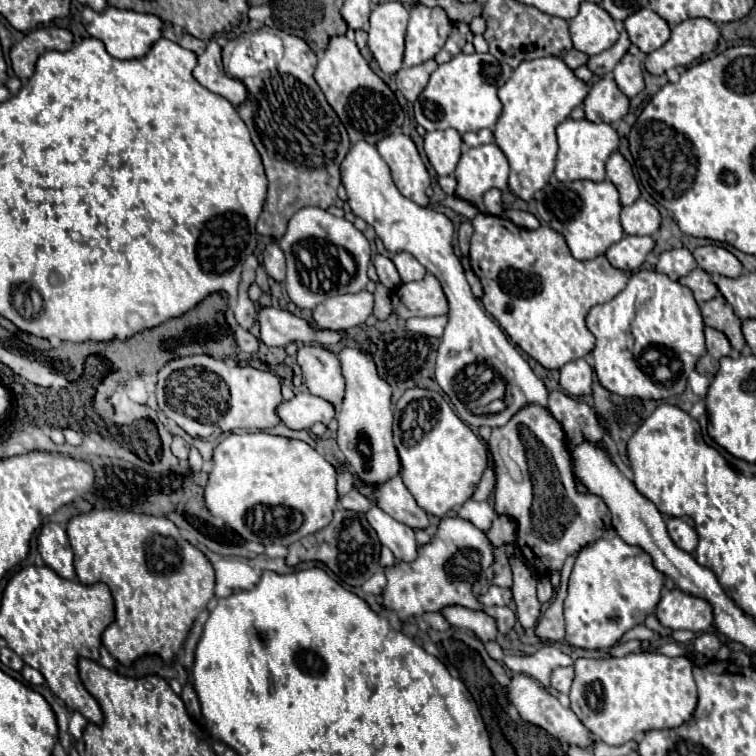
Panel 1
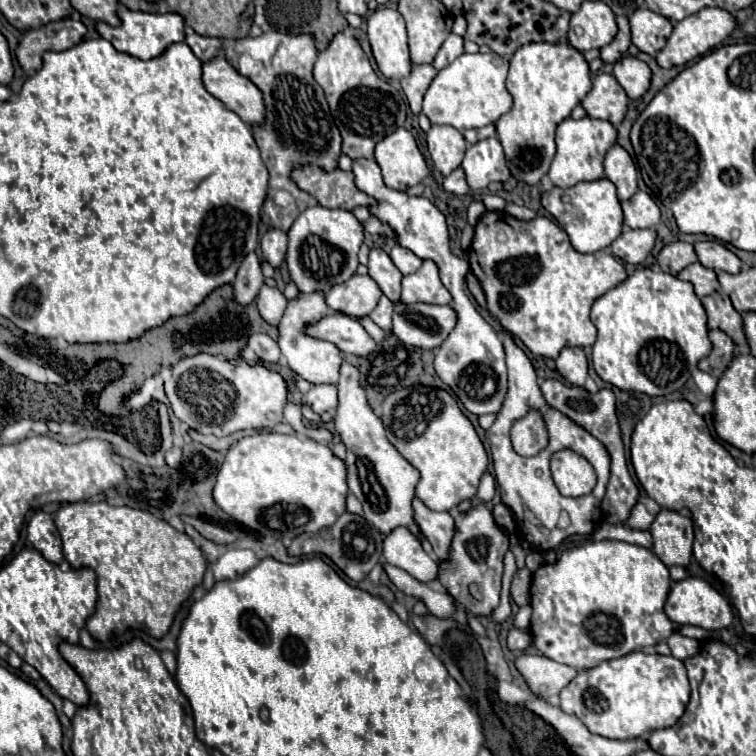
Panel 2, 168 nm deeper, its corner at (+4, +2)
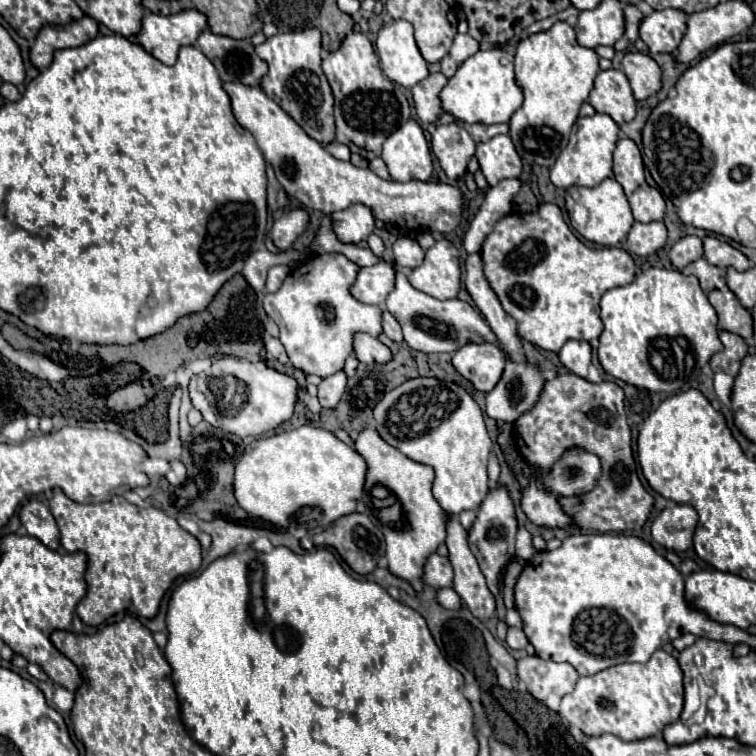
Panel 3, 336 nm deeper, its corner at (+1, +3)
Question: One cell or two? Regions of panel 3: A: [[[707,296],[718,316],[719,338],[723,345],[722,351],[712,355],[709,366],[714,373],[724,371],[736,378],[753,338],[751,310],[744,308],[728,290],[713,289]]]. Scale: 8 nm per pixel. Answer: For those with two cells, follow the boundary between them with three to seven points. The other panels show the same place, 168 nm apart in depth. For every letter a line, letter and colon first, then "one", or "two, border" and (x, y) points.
A: two, border (719, 330), (734, 332), (748, 342)

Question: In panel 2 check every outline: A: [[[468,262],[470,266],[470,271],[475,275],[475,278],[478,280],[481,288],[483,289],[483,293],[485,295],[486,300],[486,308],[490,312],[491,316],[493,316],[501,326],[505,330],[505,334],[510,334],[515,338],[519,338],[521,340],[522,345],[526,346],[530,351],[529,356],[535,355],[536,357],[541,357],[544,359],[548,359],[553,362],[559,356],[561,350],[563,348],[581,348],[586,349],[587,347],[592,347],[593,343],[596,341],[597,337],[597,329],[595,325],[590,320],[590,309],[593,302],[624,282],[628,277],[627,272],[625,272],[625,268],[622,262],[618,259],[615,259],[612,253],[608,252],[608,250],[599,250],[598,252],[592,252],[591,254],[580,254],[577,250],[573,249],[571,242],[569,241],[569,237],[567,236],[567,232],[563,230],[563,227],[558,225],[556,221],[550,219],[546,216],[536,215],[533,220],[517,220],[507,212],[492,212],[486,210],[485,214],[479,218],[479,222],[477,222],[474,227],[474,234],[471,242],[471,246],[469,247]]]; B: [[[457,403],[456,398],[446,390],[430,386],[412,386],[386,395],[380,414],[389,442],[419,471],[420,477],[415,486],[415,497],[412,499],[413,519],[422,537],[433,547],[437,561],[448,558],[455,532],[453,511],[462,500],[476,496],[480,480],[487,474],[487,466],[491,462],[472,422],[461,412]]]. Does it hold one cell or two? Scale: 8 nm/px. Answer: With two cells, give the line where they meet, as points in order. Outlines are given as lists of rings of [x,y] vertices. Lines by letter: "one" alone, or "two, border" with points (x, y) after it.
A: one
B: two, border (415, 497), (418, 497), (430, 509), (449, 510), (452, 512)

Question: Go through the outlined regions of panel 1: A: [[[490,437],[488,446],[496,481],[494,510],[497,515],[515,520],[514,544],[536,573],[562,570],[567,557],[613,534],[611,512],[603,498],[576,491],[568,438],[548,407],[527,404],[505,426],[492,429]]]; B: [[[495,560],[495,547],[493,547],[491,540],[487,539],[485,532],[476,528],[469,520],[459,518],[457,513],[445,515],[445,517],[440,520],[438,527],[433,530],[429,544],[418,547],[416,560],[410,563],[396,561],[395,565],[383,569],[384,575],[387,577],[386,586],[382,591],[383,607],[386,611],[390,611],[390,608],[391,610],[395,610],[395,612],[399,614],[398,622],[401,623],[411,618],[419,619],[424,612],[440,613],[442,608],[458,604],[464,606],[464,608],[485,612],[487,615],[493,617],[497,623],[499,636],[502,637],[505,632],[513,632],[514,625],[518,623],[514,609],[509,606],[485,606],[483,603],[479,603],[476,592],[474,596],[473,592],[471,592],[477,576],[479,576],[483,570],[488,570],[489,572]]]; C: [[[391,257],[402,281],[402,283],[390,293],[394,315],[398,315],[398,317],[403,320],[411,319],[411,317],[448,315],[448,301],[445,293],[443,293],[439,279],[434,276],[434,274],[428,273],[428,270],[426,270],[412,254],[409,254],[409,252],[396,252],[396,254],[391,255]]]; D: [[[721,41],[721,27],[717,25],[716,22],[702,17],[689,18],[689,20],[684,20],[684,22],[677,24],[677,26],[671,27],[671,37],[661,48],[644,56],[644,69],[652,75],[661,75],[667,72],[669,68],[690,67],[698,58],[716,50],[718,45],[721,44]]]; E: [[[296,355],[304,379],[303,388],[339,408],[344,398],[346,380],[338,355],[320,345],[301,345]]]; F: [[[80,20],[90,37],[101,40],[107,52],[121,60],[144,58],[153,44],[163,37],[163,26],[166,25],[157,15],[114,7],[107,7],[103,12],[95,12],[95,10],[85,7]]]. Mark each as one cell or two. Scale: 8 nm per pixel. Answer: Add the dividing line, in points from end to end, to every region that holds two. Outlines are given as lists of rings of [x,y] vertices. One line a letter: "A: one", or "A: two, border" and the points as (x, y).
A: one
B: one
C: two, border (428, 273), (421, 279), (402, 283)
D: one
E: one
F: one

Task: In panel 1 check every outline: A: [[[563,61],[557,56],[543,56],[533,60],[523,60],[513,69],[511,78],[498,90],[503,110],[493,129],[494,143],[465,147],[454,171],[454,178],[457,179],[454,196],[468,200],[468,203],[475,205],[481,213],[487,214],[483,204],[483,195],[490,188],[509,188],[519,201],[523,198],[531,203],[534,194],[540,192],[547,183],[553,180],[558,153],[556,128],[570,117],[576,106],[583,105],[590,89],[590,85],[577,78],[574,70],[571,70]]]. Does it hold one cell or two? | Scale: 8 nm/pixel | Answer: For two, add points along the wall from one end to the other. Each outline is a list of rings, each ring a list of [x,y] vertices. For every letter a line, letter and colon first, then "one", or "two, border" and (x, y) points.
A: two, border (494, 143), (505, 156), (508, 163), (508, 187)

